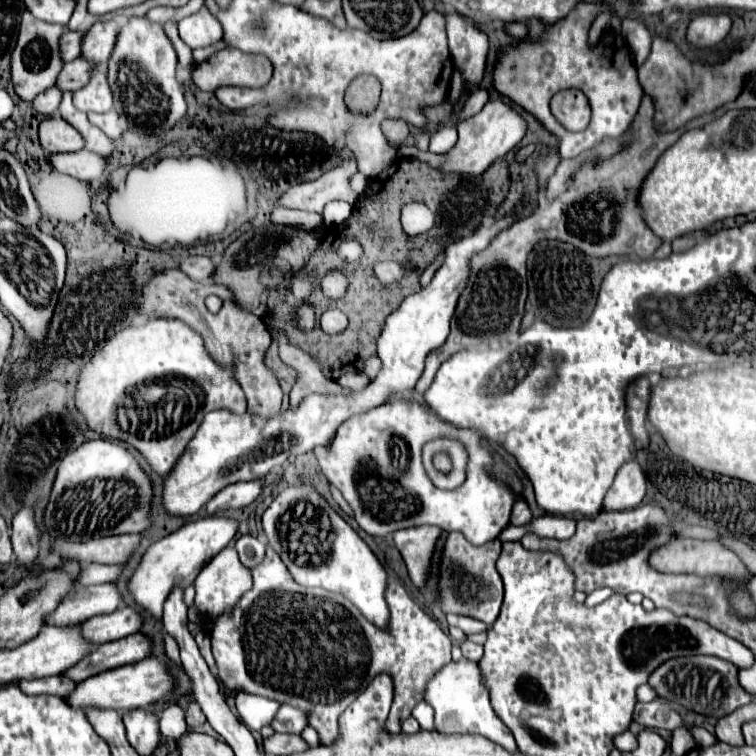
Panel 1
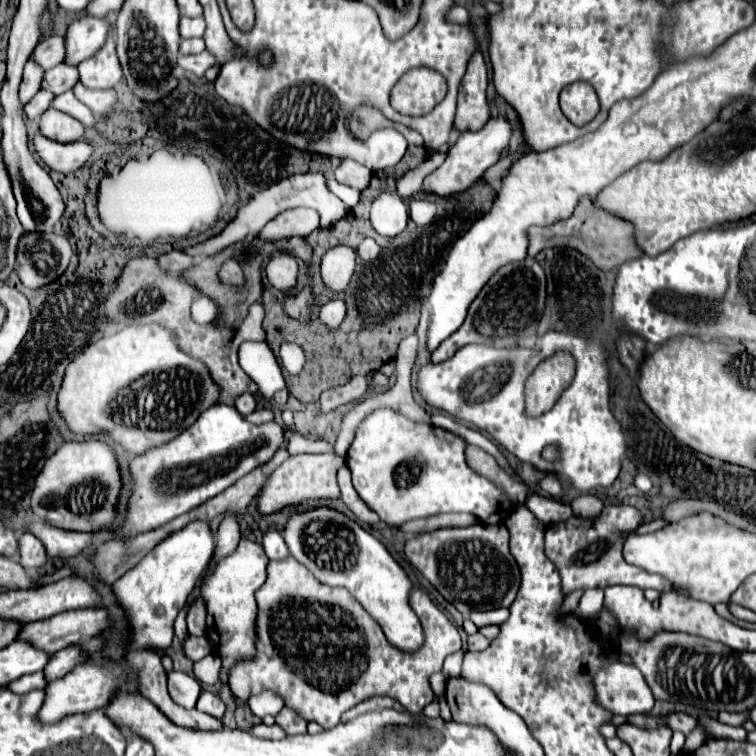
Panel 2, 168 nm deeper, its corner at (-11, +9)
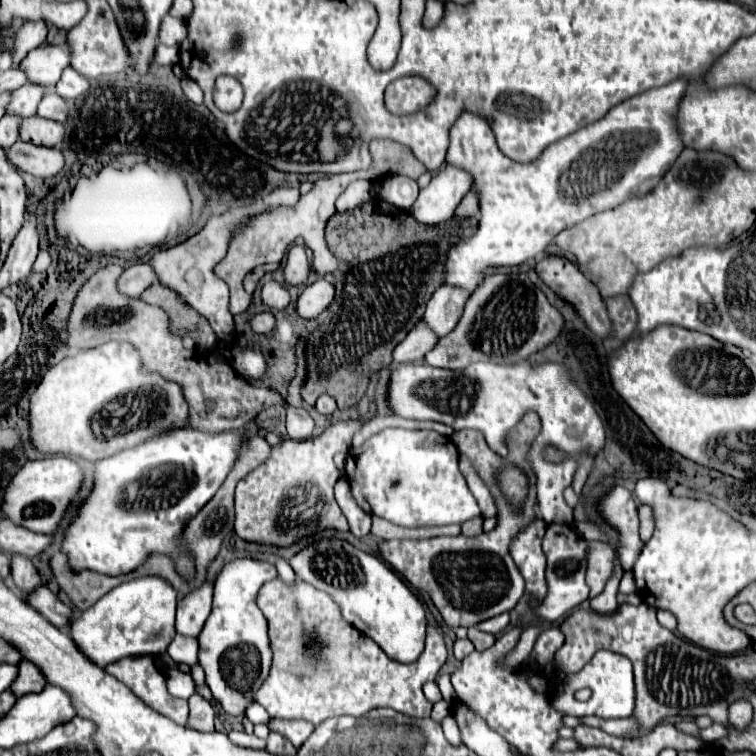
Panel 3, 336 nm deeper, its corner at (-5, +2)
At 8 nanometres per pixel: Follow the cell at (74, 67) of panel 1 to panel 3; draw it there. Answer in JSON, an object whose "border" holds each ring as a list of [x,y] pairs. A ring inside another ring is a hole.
{"border":[[[26,83],[24,87],[14,91],[12,101],[8,105],[8,113],[16,113],[20,117],[36,115],[36,107],[38,107],[40,99],[46,95],[46,91],[48,91],[48,87]]]}

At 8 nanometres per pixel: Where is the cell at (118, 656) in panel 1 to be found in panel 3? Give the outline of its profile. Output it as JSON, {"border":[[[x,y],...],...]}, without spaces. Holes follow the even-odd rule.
{"border":[[[22,661],[18,665],[18,677],[10,689],[14,691],[14,695],[22,697],[26,693],[40,693],[44,689],[44,685],[46,685],[46,677],[38,669],[38,665],[34,665],[30,661]]]}

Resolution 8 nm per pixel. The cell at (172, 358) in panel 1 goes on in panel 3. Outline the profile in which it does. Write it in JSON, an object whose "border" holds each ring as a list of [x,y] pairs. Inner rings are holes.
{"border":[[[110,341],[62,359],[58,365],[46,371],[40,385],[30,397],[32,443],[40,453],[62,453],[98,461],[116,455],[118,451],[140,445],[152,437],[182,429],[186,423],[188,407],[182,387],[154,371],[142,371],[138,349],[124,341]]]}

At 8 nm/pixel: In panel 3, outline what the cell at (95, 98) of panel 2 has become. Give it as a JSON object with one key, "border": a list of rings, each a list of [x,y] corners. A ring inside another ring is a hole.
{"border":[[[68,67],[62,73],[60,81],[56,83],[56,93],[62,99],[78,99],[78,97],[86,95],[88,87],[90,87],[90,81],[84,79],[84,77],[78,77],[78,73],[72,67]]]}

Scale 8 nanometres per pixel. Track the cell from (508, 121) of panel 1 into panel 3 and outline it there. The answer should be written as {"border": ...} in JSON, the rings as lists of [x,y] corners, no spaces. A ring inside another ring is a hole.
{"border":[[[444,165],[444,169],[432,177],[430,185],[420,189],[420,195],[416,199],[416,211],[410,207],[410,213],[416,217],[418,223],[424,225],[436,225],[442,221],[448,221],[456,207],[460,205],[462,197],[472,187],[472,175],[460,167]]]}

